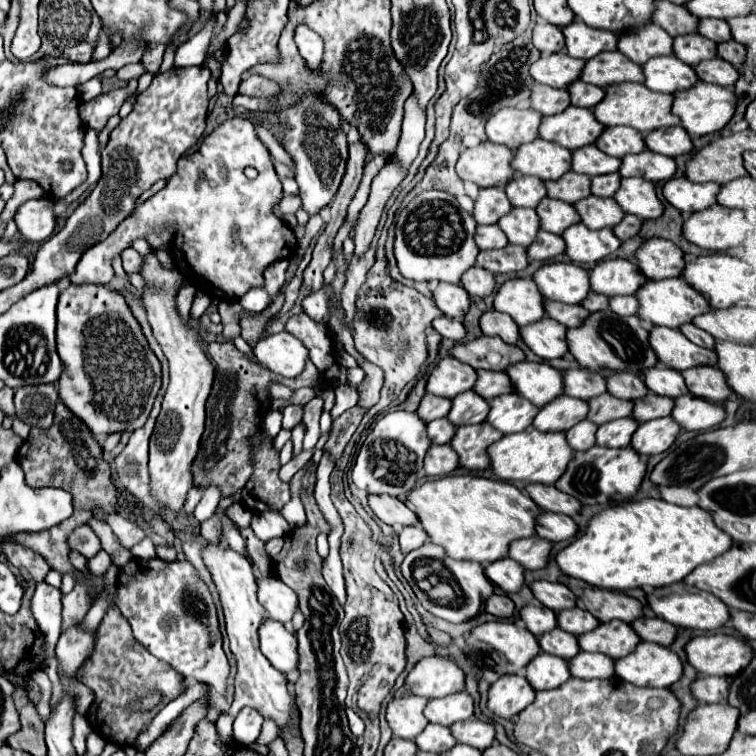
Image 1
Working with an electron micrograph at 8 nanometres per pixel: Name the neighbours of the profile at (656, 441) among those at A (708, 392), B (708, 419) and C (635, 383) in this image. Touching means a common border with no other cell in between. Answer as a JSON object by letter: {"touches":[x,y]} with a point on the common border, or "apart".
{"A":"apart","B":{"touches":[675,421]},"C":"apart"}

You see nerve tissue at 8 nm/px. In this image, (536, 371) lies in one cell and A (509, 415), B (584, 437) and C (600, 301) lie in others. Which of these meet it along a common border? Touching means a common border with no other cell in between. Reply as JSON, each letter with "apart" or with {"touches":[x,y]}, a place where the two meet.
{"A":{"touches":[526,399]},"B":"apart","C":"apart"}

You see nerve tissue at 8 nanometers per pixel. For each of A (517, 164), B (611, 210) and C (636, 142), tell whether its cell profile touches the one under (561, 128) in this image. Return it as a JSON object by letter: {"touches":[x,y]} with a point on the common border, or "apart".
{"A":{"touches":[555,141]},"B":"apart","C":{"touches":[599,135]}}

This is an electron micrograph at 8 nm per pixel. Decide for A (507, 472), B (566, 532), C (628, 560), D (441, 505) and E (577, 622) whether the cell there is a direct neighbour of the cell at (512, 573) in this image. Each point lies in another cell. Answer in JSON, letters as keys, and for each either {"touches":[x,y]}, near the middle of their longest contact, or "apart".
{"A":"apart","B":"apart","C":"apart","D":{"touches":[495,561]},"E":"apart"}

